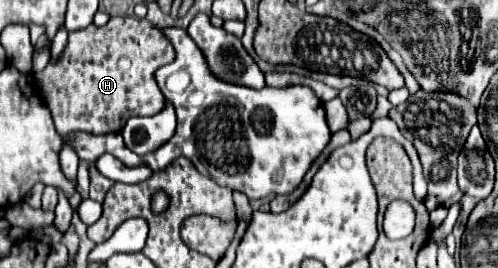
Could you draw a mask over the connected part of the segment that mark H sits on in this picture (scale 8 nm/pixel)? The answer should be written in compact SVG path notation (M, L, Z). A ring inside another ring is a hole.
M113 16L105 26L87 26L83 30L75 30L67 38L67 46L63 54L49 62L41 74L37 74L41 96L45 98L55 128L59 134L69 134L75 130L83 130L89 134L109 134L117 132L117 124L125 124L131 116L151 116L157 114L165 106L165 96L153 80L153 74L159 66L165 66L175 60L175 50L171 40L163 36L163 30L151 26L147 20L129 18L129 16Z

